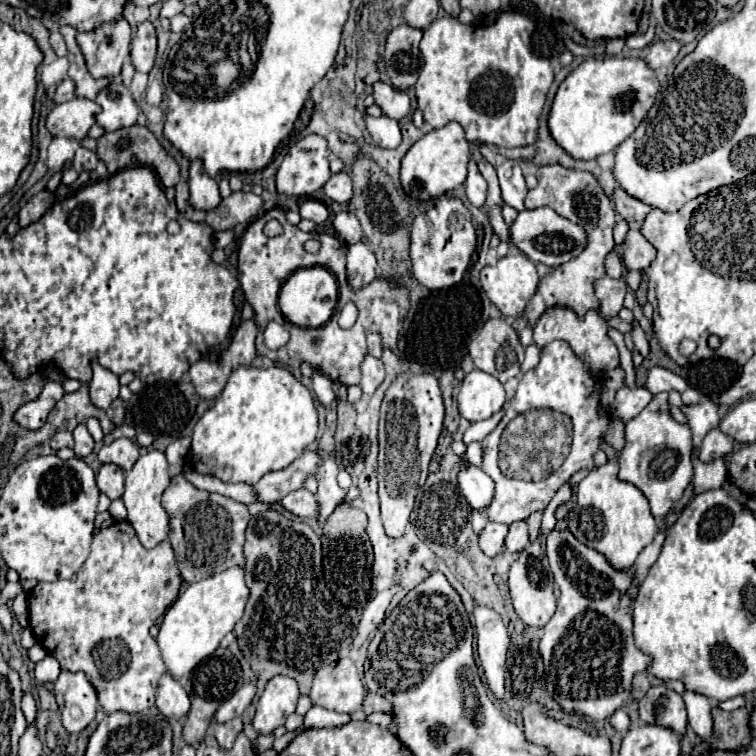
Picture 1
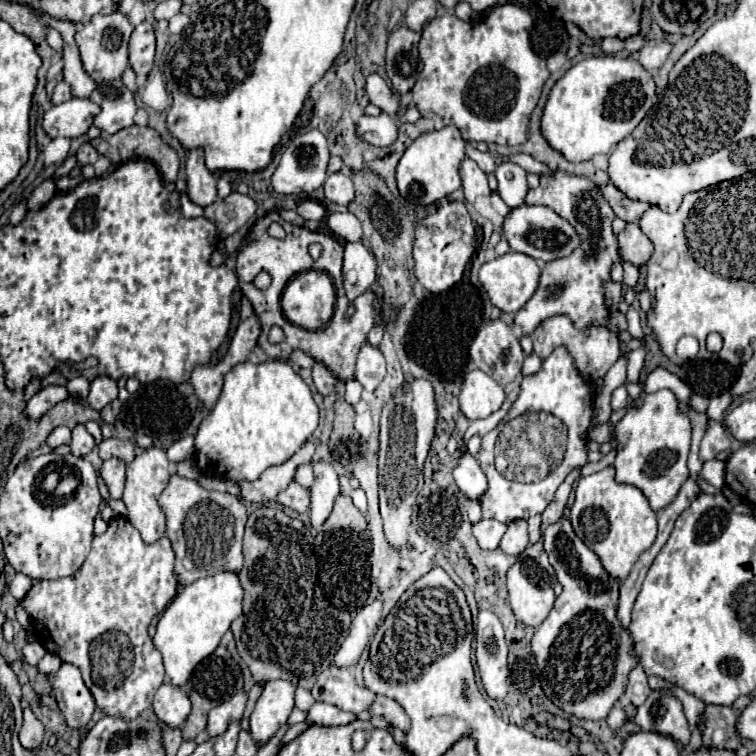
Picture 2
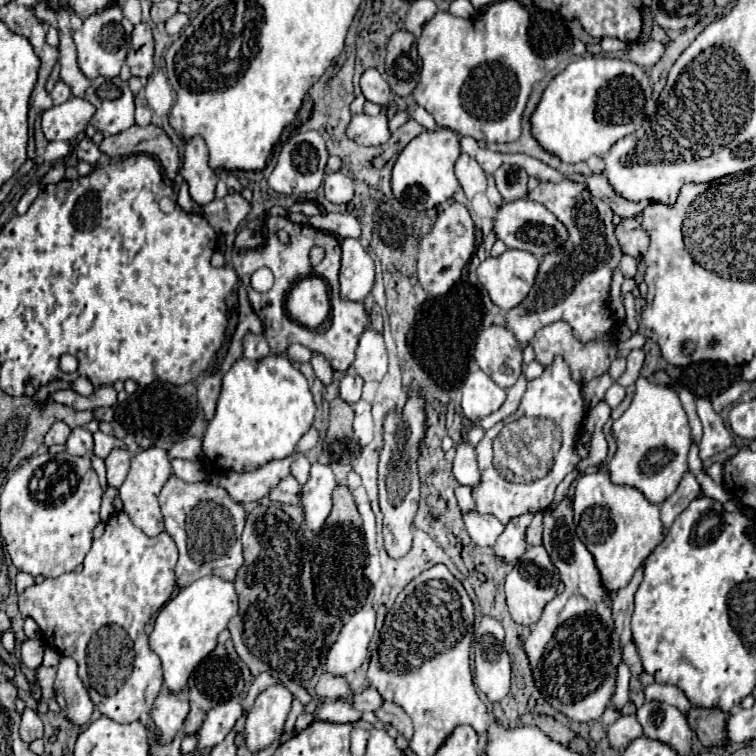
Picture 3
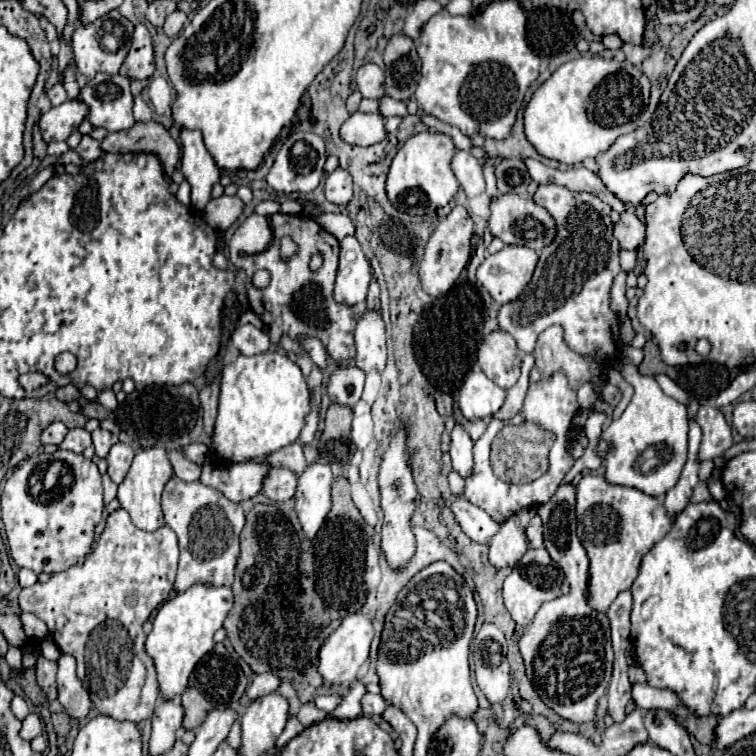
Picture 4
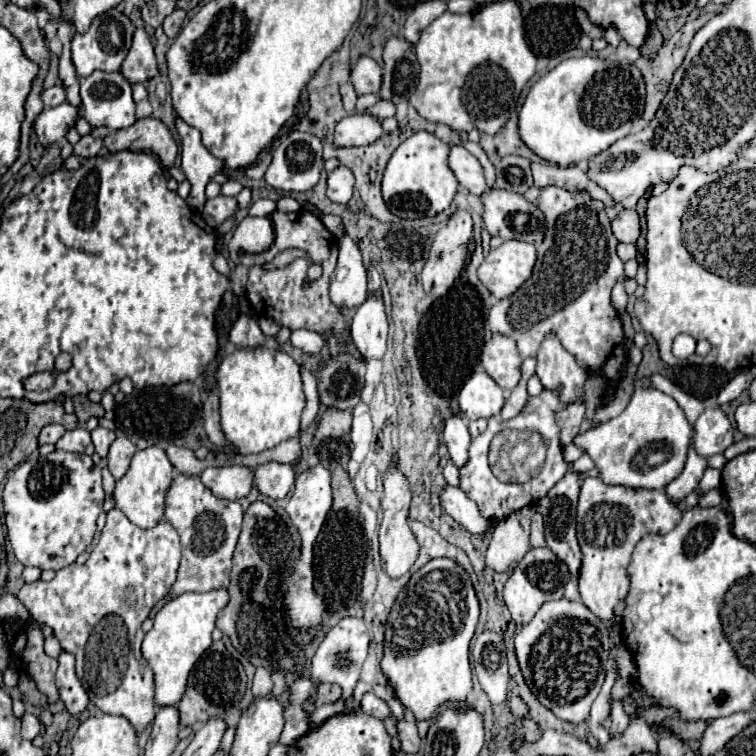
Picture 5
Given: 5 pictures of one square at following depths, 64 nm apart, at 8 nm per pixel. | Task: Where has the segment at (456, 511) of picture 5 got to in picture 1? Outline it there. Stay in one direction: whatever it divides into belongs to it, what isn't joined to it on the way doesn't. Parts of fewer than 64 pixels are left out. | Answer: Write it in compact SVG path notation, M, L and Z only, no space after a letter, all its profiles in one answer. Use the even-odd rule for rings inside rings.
M488 522L488 524L482 528L482 532L478 534L482 552L488 554L488 556L496 556L498 552L502 552L506 534L508 534L508 526L506 526L506 524Z

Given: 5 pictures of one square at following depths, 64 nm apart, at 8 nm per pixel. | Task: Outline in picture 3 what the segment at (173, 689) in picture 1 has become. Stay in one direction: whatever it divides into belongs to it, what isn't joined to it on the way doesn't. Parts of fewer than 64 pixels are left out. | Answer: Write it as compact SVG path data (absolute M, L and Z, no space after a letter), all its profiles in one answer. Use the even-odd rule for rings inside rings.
M162 690L158 694L152 710L152 720L154 720L160 744L170 744L174 740L176 732L182 728L188 716L188 710L190 710L188 702L178 694L172 694L168 690Z

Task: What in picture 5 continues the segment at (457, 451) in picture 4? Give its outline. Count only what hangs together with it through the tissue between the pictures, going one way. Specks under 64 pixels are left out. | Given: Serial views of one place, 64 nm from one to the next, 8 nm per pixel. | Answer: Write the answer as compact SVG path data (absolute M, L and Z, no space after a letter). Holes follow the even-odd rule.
M452 414L444 422L444 440L450 452L450 458L460 468L468 460L468 446L470 446L470 432L466 428L466 420L460 414Z

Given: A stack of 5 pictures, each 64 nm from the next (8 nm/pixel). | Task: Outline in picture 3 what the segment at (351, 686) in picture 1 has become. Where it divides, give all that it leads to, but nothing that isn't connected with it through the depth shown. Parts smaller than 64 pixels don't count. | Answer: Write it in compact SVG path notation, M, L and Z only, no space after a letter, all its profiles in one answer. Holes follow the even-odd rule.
M327 672L322 674L318 686L316 686L316 694L320 698L331 698L334 700L348 698L349 683L344 676L334 676ZM364 690L362 694L358 694L358 696L354 698L354 706L356 706L358 710L362 710L362 712L368 712L368 710L376 712L382 702L384 702L382 696L380 696L378 692L372 692L372 690Z

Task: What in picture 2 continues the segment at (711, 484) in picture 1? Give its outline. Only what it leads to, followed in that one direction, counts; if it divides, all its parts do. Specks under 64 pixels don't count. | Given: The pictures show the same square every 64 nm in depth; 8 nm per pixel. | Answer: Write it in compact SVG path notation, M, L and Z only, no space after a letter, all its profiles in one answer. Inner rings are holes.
M720 460L704 462L704 468L702 468L700 474L702 474L704 480L708 480L710 484L714 484L716 488L724 486L724 462L720 462Z

